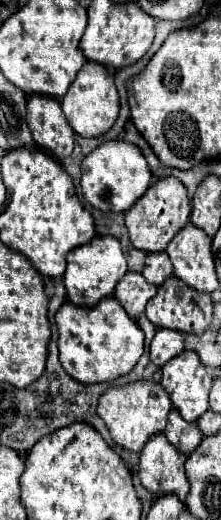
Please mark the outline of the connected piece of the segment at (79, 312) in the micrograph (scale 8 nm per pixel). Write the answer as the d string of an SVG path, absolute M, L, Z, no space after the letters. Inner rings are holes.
M113 298L101 300L93 308L73 306L63 302L55 314L59 330L59 360L65 372L81 384L115 380L127 374L143 354L143 334L135 320L125 314L125 308Z

